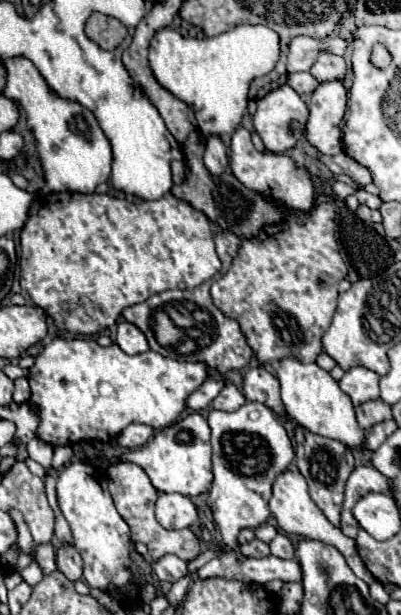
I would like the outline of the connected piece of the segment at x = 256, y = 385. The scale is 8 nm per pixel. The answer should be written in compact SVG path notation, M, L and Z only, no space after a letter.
M258 365L258 367L252 367L252 369L246 371L242 391L244 391L244 397L248 401L258 401L258 403L266 405L280 419L286 417L284 405L280 401L280 385L278 385L278 379L276 379L276 375L272 375L264 367Z

